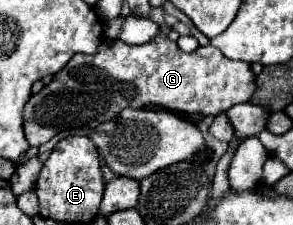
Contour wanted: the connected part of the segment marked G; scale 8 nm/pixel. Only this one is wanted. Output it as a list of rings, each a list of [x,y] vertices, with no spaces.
[[[158,33],[158,37],[144,45],[128,45],[124,41],[102,41],[98,45],[98,53],[84,55],[78,53],[66,63],[62,71],[54,75],[54,79],[24,107],[24,131],[26,141],[32,147],[38,147],[50,141],[56,133],[64,129],[80,129],[90,127],[96,129],[100,123],[106,123],[126,107],[142,109],[142,107],[162,107],[180,113],[200,113],[200,115],[216,115],[220,111],[230,109],[236,103],[246,103],[254,93],[254,73],[246,61],[232,61],[224,57],[212,45],[198,47],[194,53],[182,53],[174,41],[166,37],[166,33]]]

